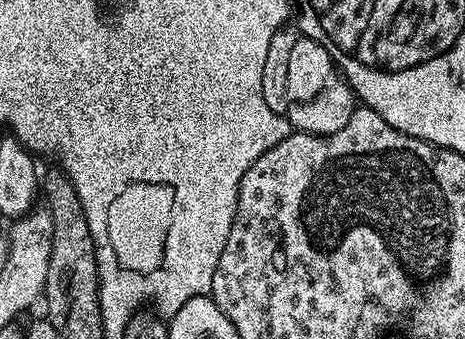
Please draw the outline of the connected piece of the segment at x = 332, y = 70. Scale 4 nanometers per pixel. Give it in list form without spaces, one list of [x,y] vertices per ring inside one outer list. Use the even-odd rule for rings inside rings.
[[[297,37],[294,41],[294,50],[290,53],[290,65],[286,72],[286,98],[288,98],[288,109],[286,118],[296,131],[307,131],[310,135],[333,135],[350,121],[354,110],[354,96],[351,87],[348,86],[344,76],[336,62],[318,45],[318,41]]]

